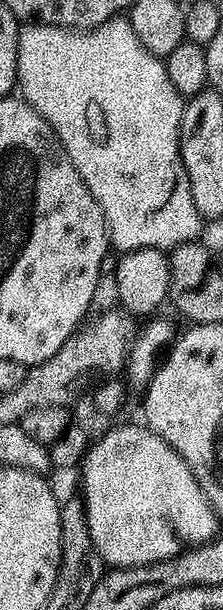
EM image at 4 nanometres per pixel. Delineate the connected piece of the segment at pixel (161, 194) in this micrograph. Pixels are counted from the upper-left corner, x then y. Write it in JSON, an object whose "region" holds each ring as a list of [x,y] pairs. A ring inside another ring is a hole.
{"region":[[[114,18],[103,22],[98,28],[88,30],[74,30],[72,28],[60,28],[54,24],[26,23],[17,33],[17,83],[20,99],[43,117],[52,127],[53,132],[59,138],[67,158],[71,158],[71,166],[79,170],[79,178],[91,190],[91,198],[99,202],[99,210],[103,210],[105,226],[109,229],[110,245],[118,253],[134,252],[144,248],[160,248],[172,250],[180,244],[191,244],[198,239],[201,232],[203,218],[199,210],[195,210],[195,202],[191,198],[191,182],[187,178],[187,170],[181,161],[181,119],[186,101],[181,92],[175,90],[171,78],[165,69],[164,59],[151,55],[139,42],[135,30],[129,24],[128,19]]]}

